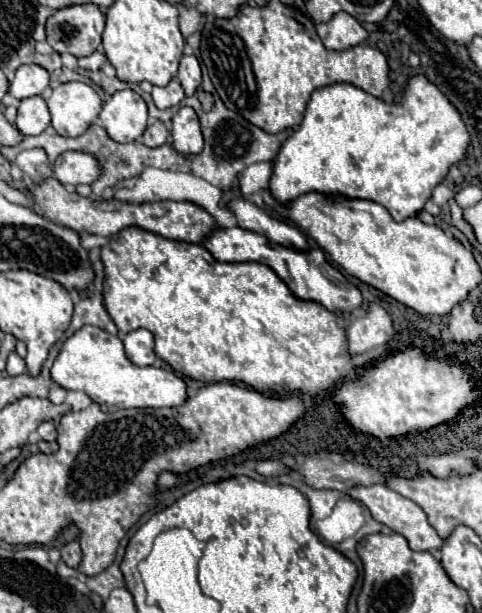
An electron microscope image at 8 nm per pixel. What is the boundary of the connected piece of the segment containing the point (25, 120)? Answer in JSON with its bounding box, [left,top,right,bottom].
[17,97,49,135]

